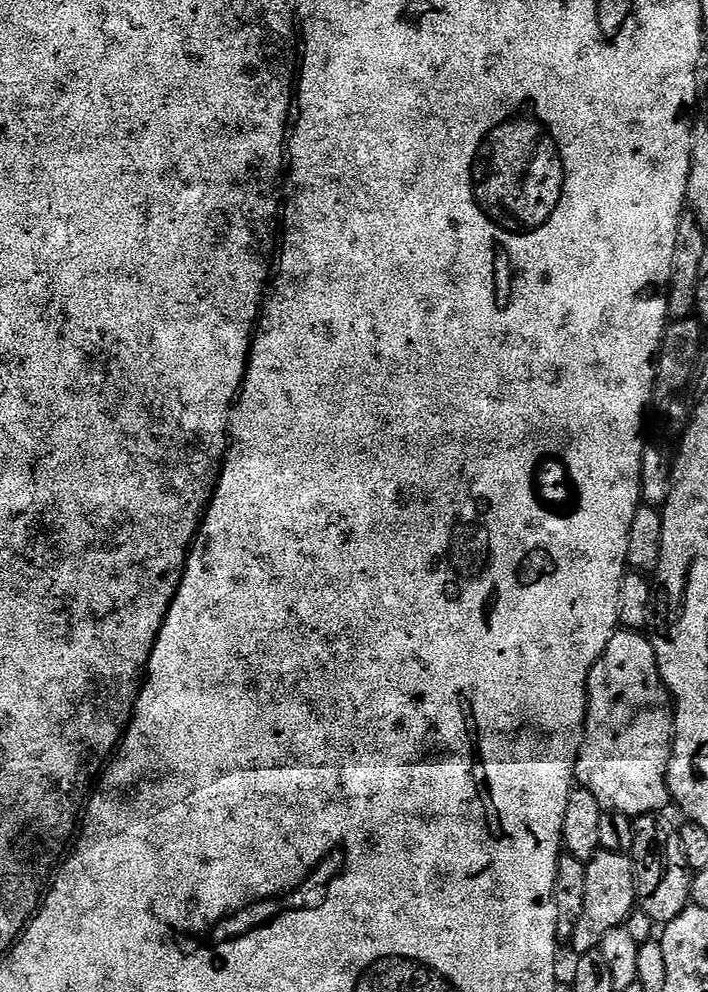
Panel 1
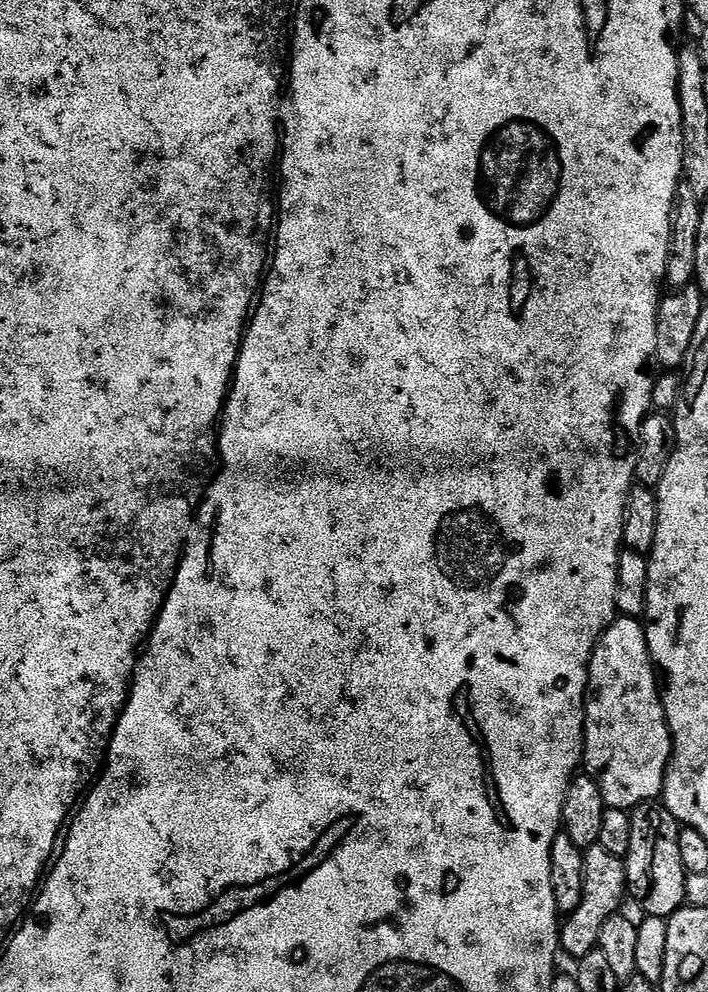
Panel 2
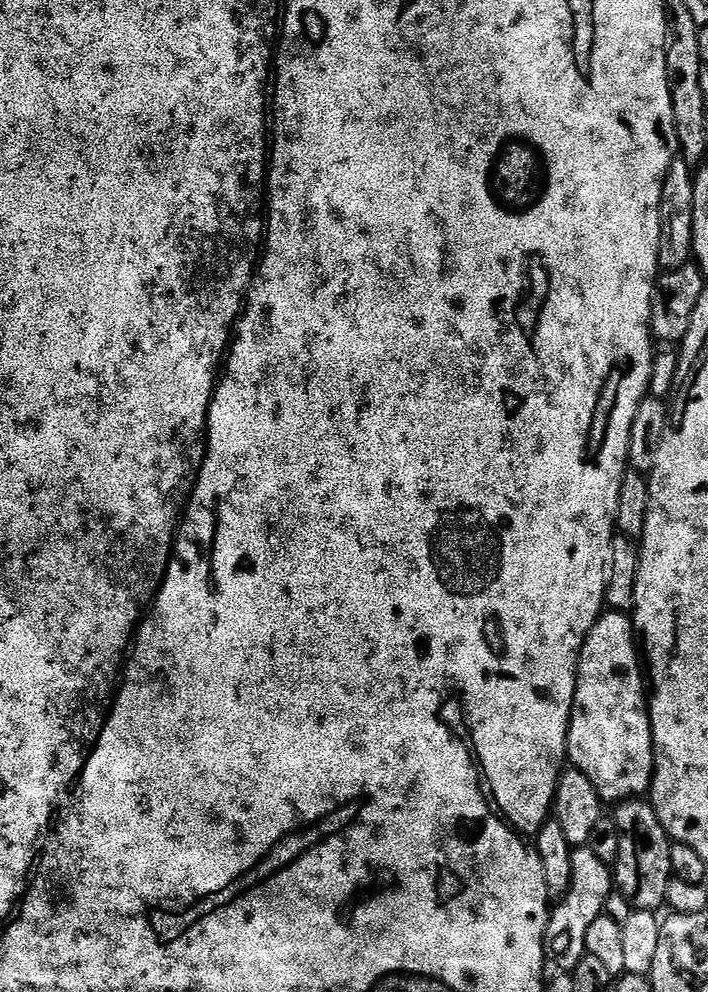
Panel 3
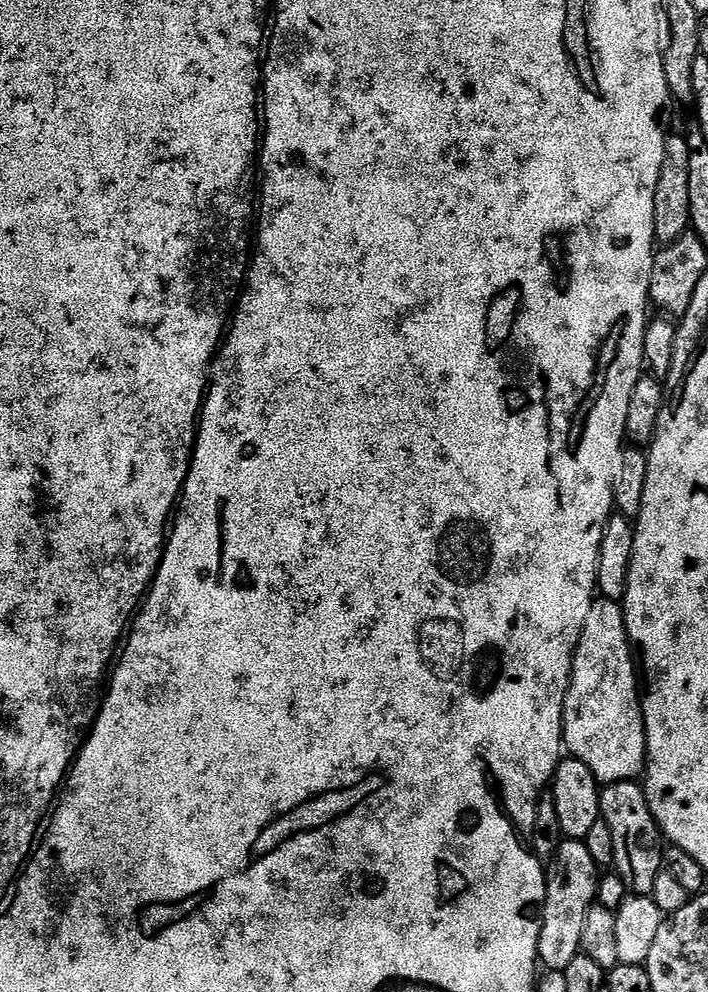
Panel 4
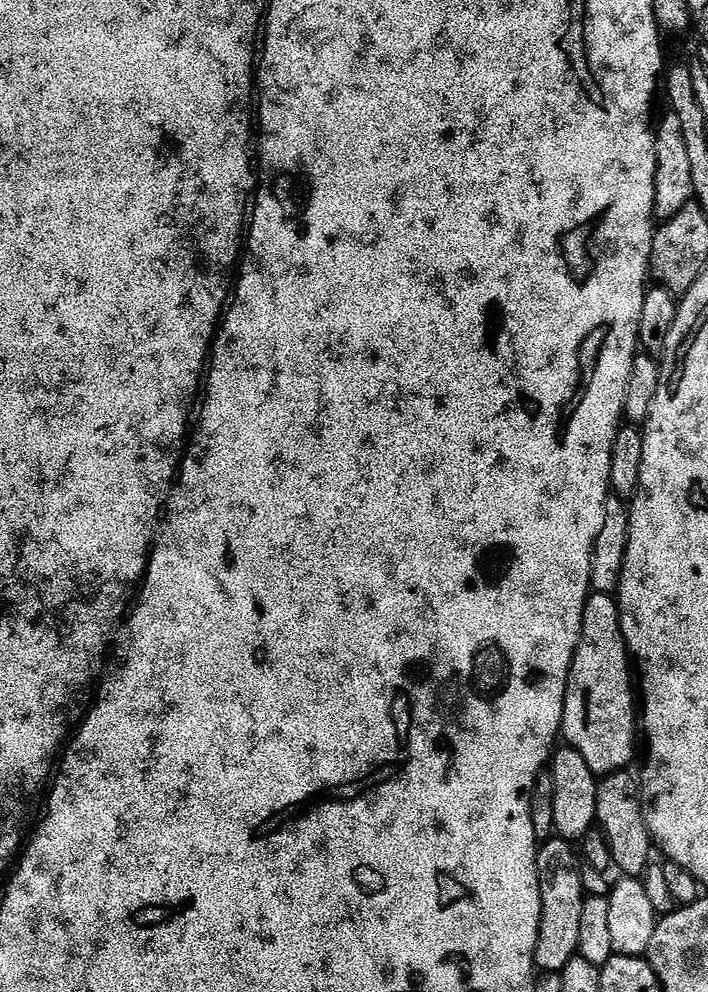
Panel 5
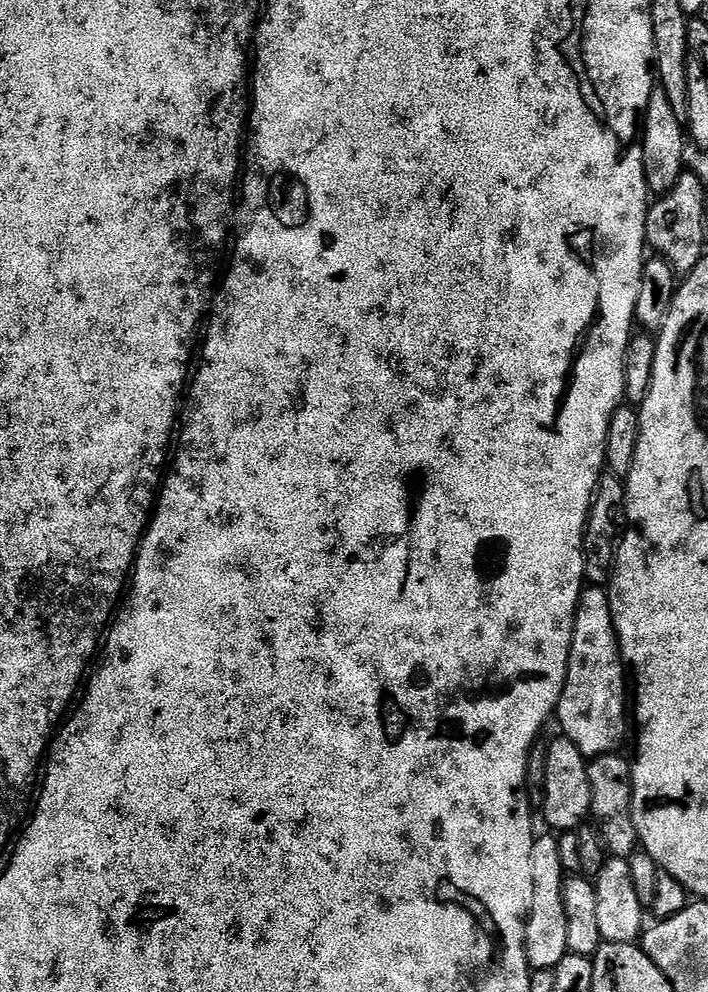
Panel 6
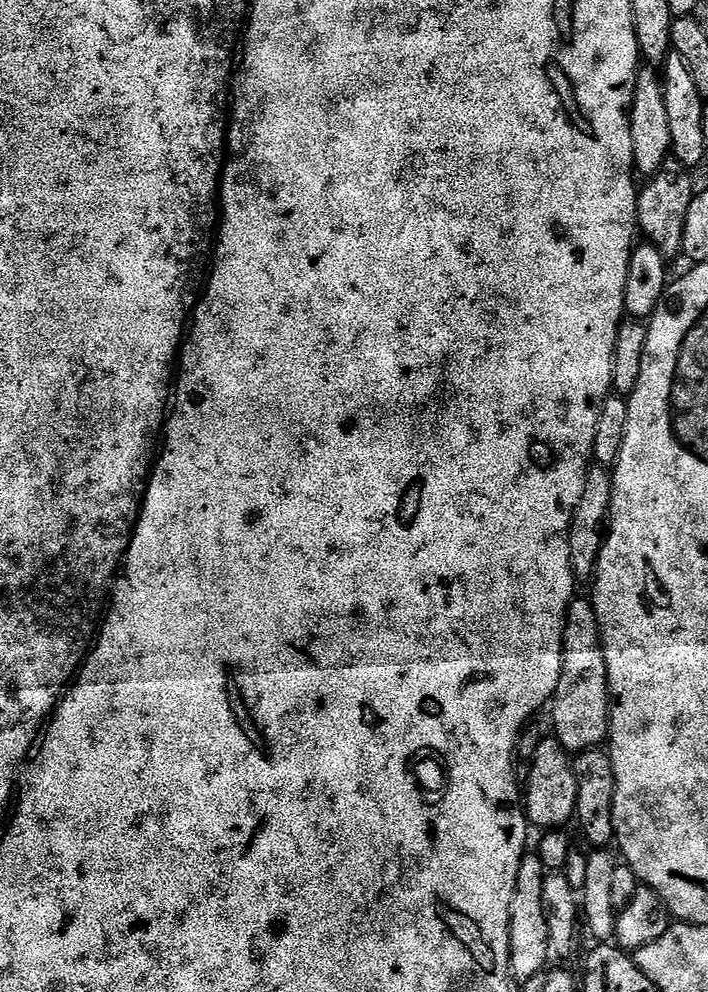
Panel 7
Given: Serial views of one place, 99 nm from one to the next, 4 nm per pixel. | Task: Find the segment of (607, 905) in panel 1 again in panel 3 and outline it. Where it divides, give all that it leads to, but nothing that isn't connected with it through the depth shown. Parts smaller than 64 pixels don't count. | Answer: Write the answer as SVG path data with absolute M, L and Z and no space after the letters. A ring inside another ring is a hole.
M580 846L572 853L570 862L572 877L570 878L570 890L562 899L555 901L548 917L546 934L544 935L544 954L549 965L552 964L561 973L573 973L578 962L586 954L586 934L590 931L590 925L594 918L604 915L604 907L614 890L614 872L594 850L586 846Z

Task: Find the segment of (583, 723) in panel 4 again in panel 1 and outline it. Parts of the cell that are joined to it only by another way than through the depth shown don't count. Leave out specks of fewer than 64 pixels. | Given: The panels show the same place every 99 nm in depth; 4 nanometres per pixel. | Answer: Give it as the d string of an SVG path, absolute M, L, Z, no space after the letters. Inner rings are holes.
M618 630L588 675L588 717L576 763L575 783L590 790L606 812L621 812L633 818L663 813L664 807L670 804L668 763L672 757L673 731L674 701L660 677L651 639L636 630Z

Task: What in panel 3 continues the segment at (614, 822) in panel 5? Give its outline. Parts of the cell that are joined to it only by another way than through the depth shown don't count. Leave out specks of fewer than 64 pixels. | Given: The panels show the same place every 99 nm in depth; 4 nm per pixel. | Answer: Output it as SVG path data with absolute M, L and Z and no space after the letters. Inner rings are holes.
M633 798L615 805L614 819L620 831L614 884L638 912L656 912L667 905L666 890L674 879L670 866L673 841L658 822L658 814L644 798Z

